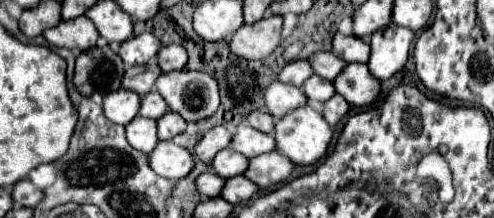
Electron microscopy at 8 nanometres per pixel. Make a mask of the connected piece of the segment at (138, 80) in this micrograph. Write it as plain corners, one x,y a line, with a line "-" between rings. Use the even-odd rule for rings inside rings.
147,63
143,67
131,67
127,69
125,77
123,77
123,87
129,89
129,91
135,91
139,95
147,95
155,81
157,81
157,75
161,75
161,67
157,67
157,63

